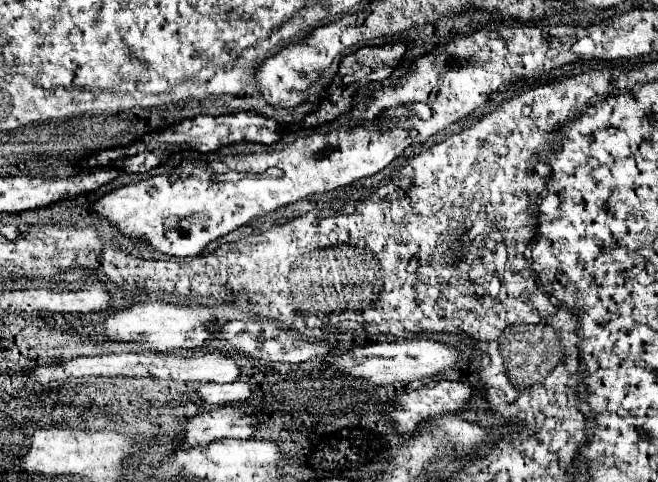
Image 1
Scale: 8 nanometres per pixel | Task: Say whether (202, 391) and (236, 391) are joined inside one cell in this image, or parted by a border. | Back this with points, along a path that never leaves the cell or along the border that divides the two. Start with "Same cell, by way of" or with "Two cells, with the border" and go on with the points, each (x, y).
Same cell, by way of (219, 395)

